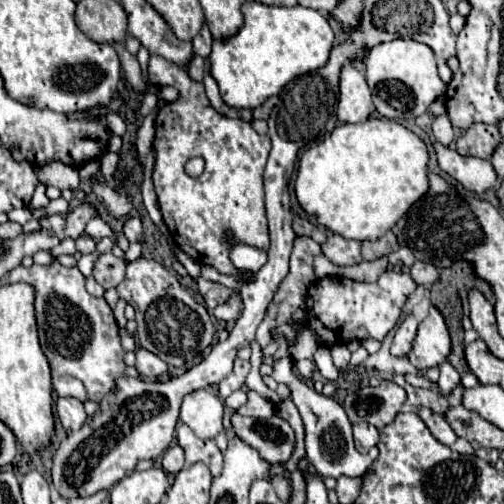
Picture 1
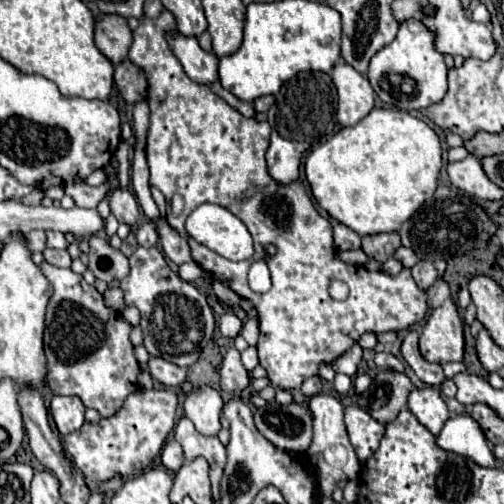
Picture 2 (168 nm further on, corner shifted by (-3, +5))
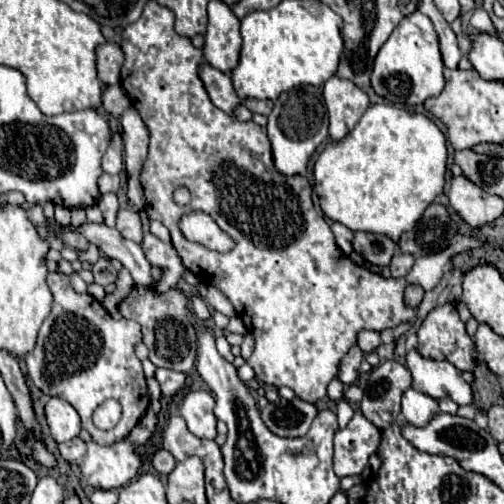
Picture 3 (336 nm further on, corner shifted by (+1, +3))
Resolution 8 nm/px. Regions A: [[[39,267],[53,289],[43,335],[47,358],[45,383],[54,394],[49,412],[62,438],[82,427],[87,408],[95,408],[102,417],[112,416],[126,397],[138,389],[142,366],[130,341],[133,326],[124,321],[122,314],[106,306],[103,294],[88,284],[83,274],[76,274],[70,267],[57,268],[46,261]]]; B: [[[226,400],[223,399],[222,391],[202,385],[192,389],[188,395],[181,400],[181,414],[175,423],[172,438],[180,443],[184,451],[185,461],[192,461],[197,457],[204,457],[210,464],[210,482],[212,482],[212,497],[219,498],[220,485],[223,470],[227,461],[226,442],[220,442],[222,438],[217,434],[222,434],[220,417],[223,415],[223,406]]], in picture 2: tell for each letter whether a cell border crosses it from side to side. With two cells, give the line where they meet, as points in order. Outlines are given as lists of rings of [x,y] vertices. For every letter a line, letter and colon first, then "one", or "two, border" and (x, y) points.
A: two, border (54, 395), (75, 395), (86, 408)
B: two, border (181, 414), (184, 414), (204, 435), (216, 436)

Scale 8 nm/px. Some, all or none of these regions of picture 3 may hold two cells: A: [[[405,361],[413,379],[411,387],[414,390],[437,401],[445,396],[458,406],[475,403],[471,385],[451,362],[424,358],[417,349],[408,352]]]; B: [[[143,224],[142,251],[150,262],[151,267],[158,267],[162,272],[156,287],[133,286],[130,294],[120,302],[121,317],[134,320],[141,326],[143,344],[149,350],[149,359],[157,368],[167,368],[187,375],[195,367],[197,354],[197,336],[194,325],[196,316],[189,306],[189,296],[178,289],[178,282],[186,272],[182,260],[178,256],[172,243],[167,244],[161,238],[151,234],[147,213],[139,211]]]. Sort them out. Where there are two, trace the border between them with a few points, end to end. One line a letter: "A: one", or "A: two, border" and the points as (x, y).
A: one
B: two, border (156, 287), (154, 291), (157, 294), (163, 294), (169, 289), (177, 289)

